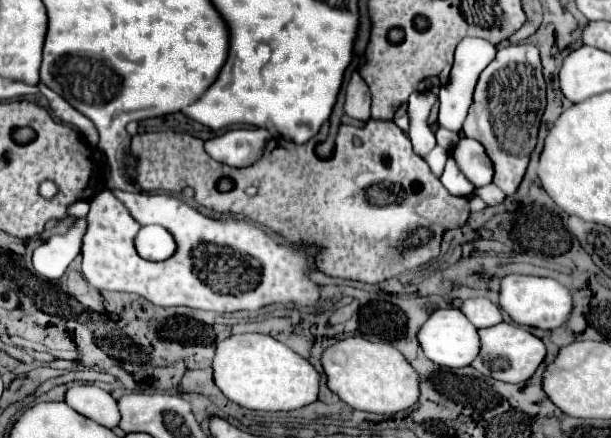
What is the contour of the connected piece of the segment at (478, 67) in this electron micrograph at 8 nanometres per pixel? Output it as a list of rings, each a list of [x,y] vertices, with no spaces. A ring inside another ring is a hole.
[[[463,38],[457,45],[454,53],[453,70],[451,70],[451,80],[447,86],[439,88],[439,124],[453,130],[453,132],[461,132],[463,122],[467,118],[467,110],[473,102],[473,90],[477,84],[477,78],[487,68],[487,64],[495,58],[497,48],[493,44],[489,44],[483,38]]]

